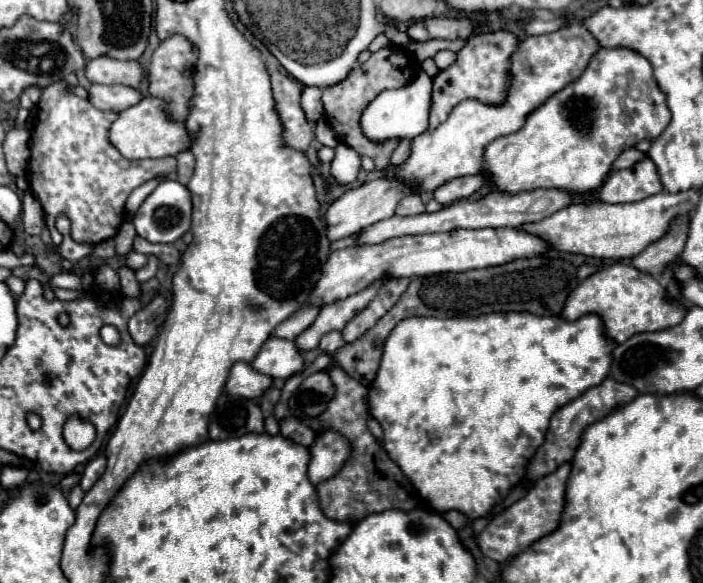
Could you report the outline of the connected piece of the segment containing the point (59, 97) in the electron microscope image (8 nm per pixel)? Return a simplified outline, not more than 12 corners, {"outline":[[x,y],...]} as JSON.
{"outline":[[47,86],[27,178],[55,244],[99,244],[177,160],[127,160],[115,112]]}

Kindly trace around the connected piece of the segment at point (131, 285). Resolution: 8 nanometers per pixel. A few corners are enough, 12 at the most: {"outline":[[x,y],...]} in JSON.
{"outline":[[119,268],[121,290],[139,296],[141,288],[131,268]]}

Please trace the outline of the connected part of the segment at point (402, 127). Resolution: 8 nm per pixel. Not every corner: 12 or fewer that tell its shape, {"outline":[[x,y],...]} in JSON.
{"outline":[[425,72],[363,112],[367,138],[415,138],[429,126]]}

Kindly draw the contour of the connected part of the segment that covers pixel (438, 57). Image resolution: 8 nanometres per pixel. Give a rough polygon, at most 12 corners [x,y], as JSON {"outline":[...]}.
{"outline":[[451,50],[435,54],[435,62],[441,70],[449,68],[457,54]]}

